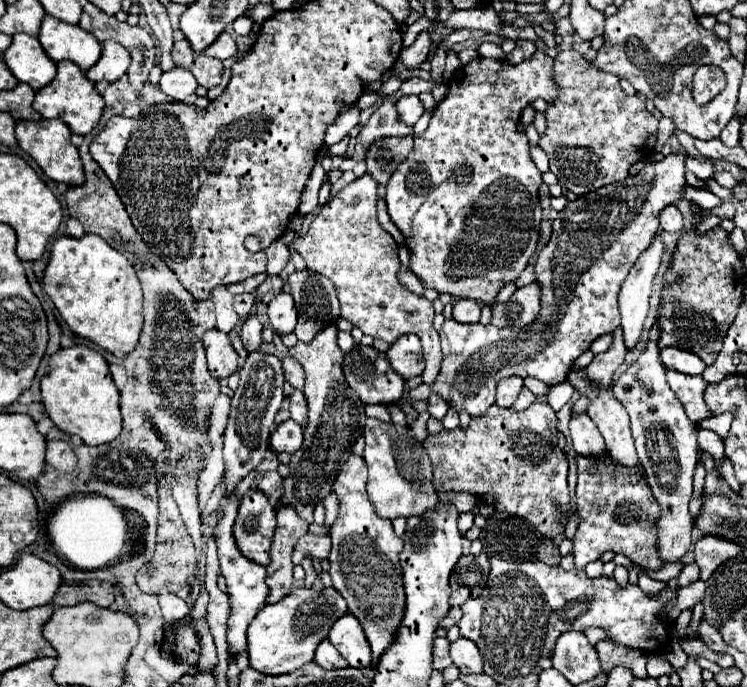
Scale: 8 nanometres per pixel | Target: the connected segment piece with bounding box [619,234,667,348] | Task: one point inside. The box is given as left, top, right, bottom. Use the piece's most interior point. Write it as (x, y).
(634, 297)

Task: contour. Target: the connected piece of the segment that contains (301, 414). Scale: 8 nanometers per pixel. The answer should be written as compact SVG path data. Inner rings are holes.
M295 390L289 394L291 398L291 418L295 422L299 422L299 426L307 426L307 400L303 398L303 392L301 390Z

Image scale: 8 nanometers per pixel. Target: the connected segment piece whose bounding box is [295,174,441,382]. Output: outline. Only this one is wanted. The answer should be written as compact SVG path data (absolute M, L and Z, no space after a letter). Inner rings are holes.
M363 174L347 184L319 210L307 234L295 242L295 248L313 272L327 276L335 284L341 302L341 318L349 320L363 334L389 344L401 334L417 334L425 358L423 380L431 382L441 368L441 338L433 328L435 308L431 300L413 294L399 282L399 246L377 222L377 188L379 184L371 174Z

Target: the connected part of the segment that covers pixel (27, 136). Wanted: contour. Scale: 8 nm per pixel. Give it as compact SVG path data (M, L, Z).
M19 120L17 128L17 142L19 146L41 166L41 170L55 182L65 182L69 186L83 186L85 174L83 174L83 164L79 158L77 148L71 144L71 132L65 122L61 120Z

